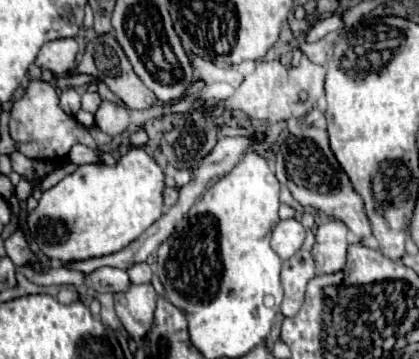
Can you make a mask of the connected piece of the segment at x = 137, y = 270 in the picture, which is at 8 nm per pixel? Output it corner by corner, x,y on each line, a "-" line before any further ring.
136,263
128,267
126,273
132,283
150,283
150,277
152,277
152,269
146,263

